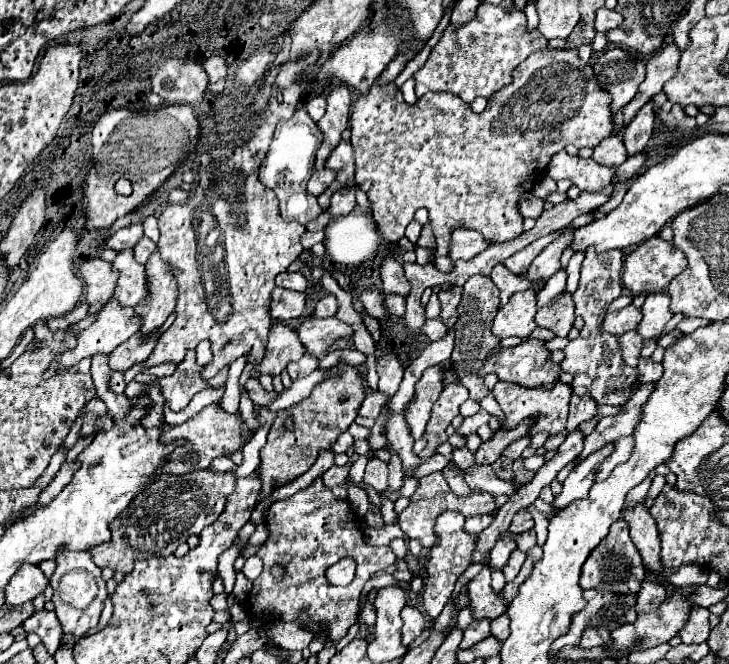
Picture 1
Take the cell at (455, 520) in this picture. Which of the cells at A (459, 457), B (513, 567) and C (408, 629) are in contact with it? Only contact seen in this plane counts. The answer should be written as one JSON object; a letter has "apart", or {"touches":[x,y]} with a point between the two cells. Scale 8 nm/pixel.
{"A":"apart","B":"apart","C":{"touches":[422,609]}}

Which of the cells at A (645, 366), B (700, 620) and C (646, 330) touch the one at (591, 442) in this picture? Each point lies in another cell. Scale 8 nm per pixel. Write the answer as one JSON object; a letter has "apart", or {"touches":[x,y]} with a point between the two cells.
{"A":{"touches":[647,382]},"B":"apart","C":"apart"}

